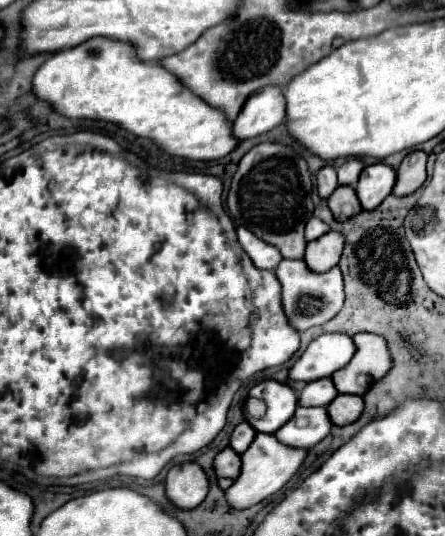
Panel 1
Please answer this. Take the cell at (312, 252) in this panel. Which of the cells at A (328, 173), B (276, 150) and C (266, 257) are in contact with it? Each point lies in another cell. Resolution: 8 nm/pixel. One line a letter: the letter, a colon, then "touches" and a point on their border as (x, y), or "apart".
A: apart
B: touches (304, 249)
C: apart

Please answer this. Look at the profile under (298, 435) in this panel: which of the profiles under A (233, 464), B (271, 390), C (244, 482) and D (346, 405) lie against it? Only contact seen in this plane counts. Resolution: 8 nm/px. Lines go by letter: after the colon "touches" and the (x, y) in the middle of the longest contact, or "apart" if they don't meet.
A: apart
B: touches (288, 419)
C: touches (288, 445)
D: touches (329, 417)

